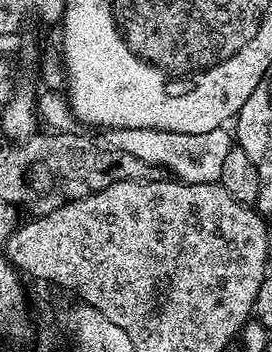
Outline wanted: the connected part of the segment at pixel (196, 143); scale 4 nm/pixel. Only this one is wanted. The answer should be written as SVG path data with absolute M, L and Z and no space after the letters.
M227 128L202 131L198 135L171 133L161 129L109 129L103 134L103 144L109 149L127 151L161 170L169 169L173 178L194 183L216 183L222 175L226 155L234 148L234 137Z

